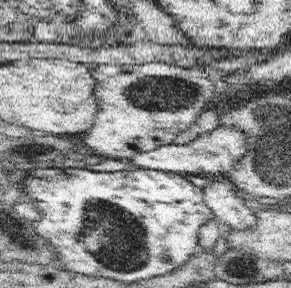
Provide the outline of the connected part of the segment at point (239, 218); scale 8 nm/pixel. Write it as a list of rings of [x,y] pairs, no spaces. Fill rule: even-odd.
[[[209,180],[203,187],[202,200],[222,224],[233,229],[247,229],[256,223],[256,217],[233,190],[222,182]]]

